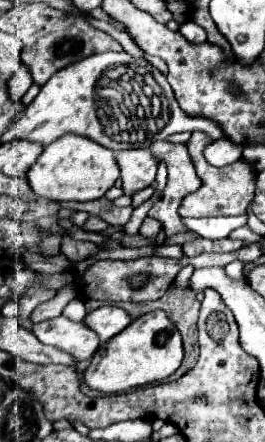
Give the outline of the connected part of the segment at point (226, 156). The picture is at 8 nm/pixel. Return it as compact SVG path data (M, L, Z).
M227 138L215 140L211 146L207 146L207 162L215 166L225 166L241 158L241 146L229 142Z

